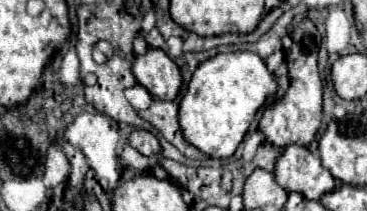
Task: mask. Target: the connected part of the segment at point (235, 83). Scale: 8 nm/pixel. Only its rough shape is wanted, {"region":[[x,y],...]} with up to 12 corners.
{"region":[[257,53],[199,63],[179,103],[183,139],[231,157],[275,77]]}

